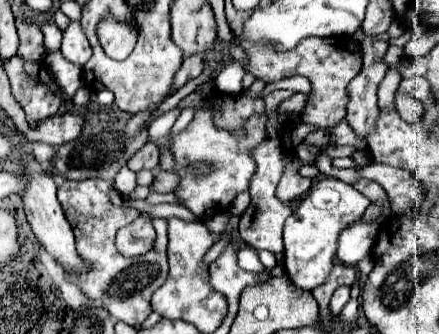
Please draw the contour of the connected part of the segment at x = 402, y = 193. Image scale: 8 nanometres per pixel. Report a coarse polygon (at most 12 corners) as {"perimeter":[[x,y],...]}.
{"perimeter":[[318,155],[322,175],[346,183],[376,181],[388,193],[398,217],[410,215],[422,187],[406,169],[370,163],[336,169]]}

